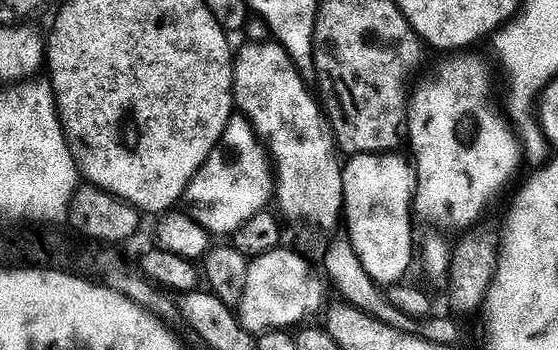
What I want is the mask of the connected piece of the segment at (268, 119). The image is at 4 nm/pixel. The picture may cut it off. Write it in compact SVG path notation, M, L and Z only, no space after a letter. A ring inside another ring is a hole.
M267 41L265 43L251 43L244 45L241 51L237 50L234 55L234 74L232 76L232 94L234 96L235 106L238 108L239 114L243 115L245 119L252 126L252 130L259 136L266 144L266 151L269 156L274 160L274 195L278 200L280 198L280 211L279 214L289 219L292 223L297 223L300 227L313 227L316 231L332 231L336 226L341 226L342 212L344 210L344 173L342 170L342 159L339 159L338 148L336 146L335 138L330 130L330 124L322 110L321 104L318 102L317 96L308 92L305 76L301 75L299 67L289 59L284 48L275 41Z

